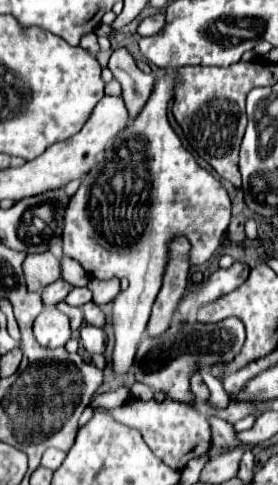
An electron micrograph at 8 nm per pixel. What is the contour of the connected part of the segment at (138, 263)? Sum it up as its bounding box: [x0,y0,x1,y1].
[64,69,230,375]

